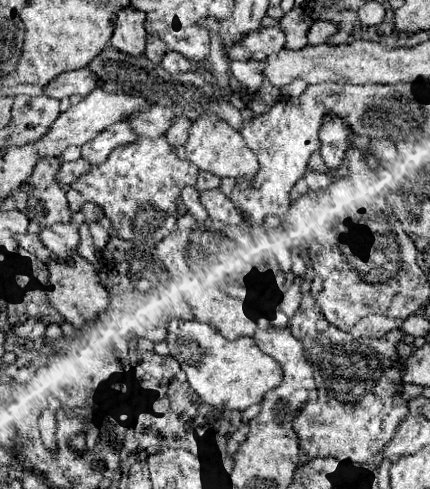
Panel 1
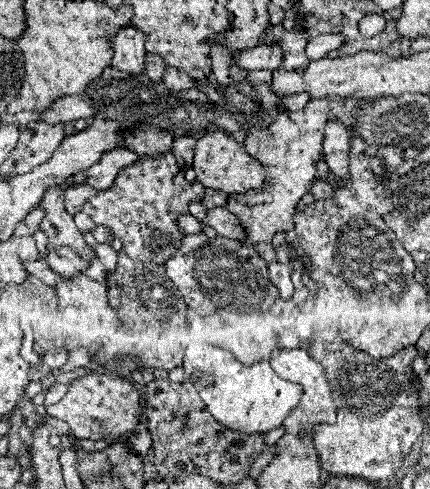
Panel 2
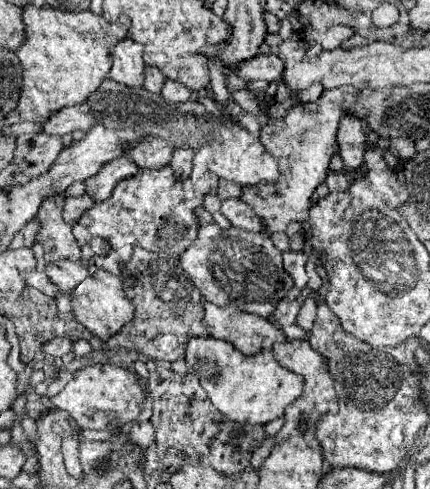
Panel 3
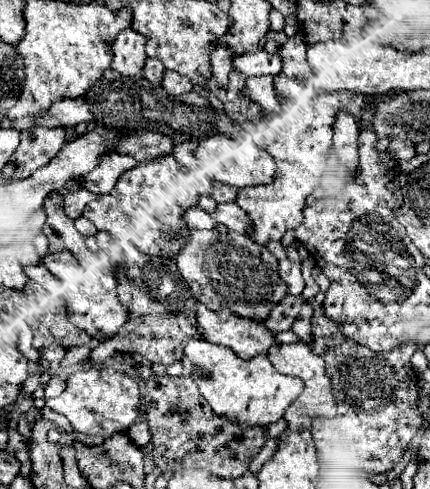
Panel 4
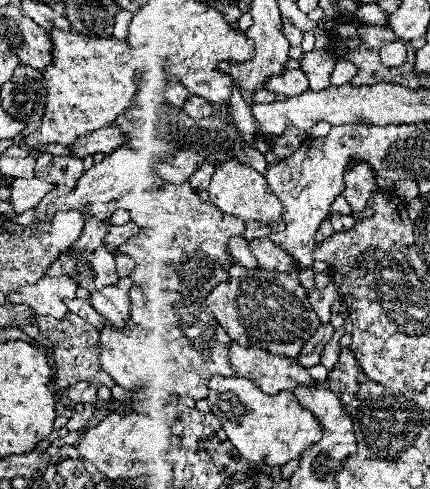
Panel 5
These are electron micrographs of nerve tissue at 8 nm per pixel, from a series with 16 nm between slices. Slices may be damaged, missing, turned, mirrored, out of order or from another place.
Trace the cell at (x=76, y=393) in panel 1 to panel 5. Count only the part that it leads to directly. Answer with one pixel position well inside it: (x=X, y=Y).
(x=125, y=445)

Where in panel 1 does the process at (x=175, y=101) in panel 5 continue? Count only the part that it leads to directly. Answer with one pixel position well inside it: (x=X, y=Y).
(x=154, y=50)

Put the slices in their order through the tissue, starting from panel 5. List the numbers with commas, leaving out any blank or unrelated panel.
5, 1, 3, 2, 4

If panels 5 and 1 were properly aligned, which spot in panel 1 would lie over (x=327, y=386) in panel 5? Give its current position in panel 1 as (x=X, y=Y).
(x=287, y=332)

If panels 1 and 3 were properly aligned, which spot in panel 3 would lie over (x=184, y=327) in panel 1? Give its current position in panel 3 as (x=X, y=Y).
(x=202, y=346)

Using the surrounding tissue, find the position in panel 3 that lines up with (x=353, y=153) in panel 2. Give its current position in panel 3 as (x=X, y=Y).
(x=367, y=143)

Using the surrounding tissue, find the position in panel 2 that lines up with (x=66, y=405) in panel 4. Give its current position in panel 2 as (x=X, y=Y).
(x=67, y=410)

